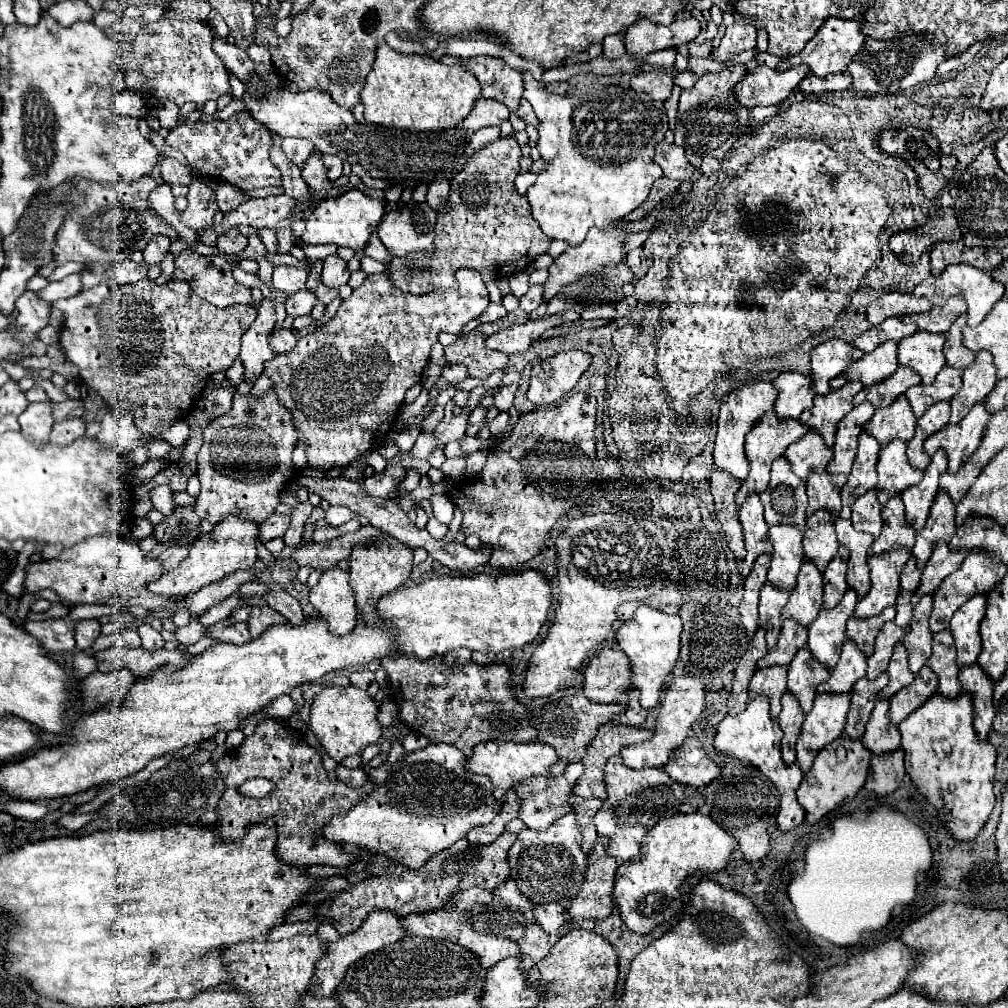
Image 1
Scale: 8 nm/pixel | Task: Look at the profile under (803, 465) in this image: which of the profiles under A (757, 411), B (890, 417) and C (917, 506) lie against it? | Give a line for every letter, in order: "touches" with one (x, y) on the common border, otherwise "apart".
A: apart
B: apart
C: apart

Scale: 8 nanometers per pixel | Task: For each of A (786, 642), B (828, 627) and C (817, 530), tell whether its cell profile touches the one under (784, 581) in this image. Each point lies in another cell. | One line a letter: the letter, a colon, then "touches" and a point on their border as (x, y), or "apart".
A: apart
B: apart
C: touches (802, 544)

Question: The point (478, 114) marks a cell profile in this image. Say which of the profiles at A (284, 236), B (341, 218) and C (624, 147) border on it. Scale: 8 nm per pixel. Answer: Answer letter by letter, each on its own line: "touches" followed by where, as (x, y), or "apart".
A: apart
B: apart
C: apart

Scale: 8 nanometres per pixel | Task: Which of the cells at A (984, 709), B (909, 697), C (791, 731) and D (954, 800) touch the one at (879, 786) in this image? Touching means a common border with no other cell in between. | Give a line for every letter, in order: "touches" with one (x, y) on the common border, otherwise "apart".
A: apart
B: apart
C: apart
D: touches (904, 760)

